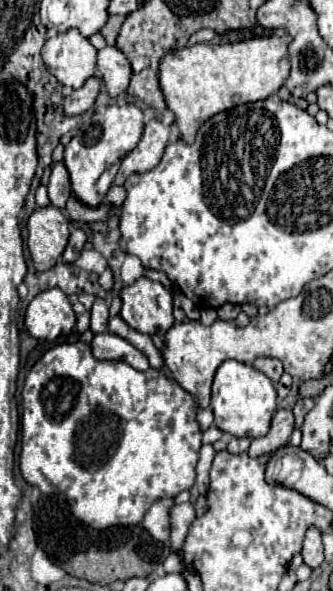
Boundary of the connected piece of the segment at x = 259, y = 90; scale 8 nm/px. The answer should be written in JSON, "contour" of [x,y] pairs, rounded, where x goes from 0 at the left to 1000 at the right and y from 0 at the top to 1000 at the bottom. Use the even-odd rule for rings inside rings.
{"contour":[[[832,54],[706,74],[586,74],[502,91],[477,112],[477,139],[502,179],[526,193],[544,237],[580,244],[598,213],[652,190],[832,159],[874,122],[862,102],[868,71],[874,61],[862,54]]]}

